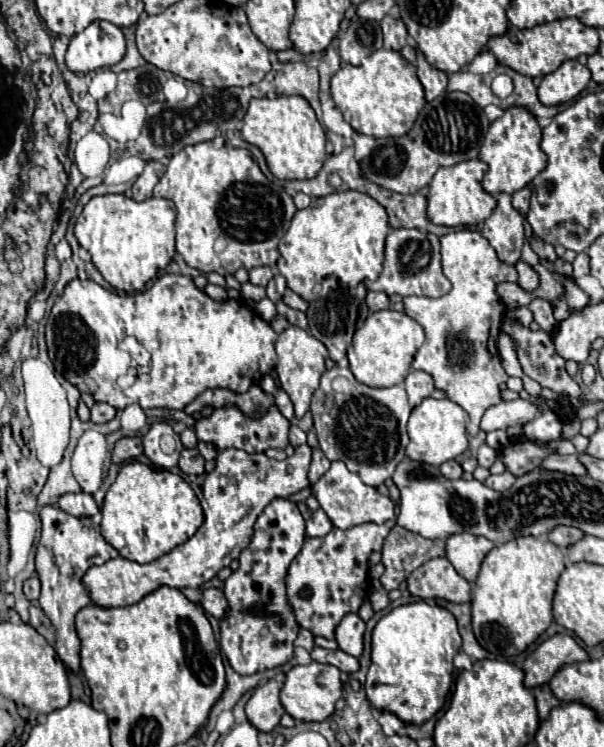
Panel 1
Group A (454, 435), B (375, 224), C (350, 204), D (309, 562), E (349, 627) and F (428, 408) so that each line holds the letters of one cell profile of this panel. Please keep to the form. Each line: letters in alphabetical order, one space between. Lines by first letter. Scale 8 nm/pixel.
A F
B C
D
E

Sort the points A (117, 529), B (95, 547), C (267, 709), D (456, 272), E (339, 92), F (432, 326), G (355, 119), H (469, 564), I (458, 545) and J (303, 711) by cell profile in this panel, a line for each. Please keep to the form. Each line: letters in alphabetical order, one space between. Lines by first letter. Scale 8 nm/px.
A
B
C
D F
E G
H I
J

